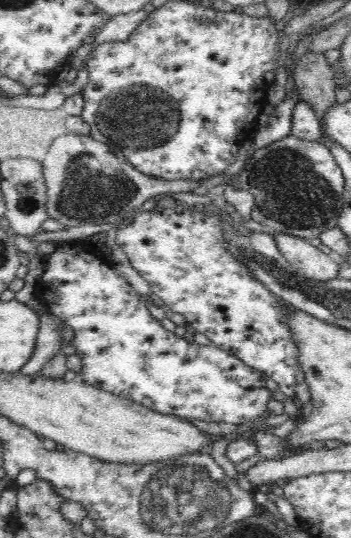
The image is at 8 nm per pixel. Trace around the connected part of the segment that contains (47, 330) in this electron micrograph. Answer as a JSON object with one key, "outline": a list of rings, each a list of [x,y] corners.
{"outline":[[[44,312],[39,318],[39,332],[36,336],[36,348],[27,360],[26,364],[16,373],[20,375],[36,375],[40,369],[62,348],[62,330],[58,322],[58,317]]]}

